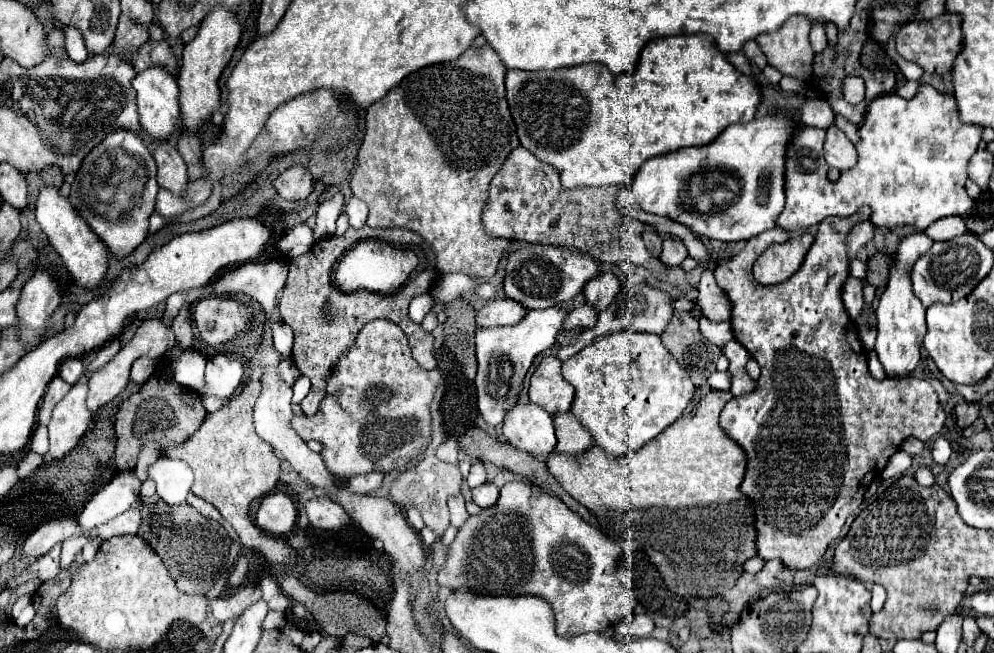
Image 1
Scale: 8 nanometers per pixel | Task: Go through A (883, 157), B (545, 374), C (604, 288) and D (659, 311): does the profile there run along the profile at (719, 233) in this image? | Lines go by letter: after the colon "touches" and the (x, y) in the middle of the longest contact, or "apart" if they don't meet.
A: touches (784, 173)
B: apart
C: apart
D: apart

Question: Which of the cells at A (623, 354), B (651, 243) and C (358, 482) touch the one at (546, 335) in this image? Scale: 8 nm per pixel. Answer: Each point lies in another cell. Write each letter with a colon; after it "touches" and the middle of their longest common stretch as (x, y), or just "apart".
A: apart
B: apart
C: apart

